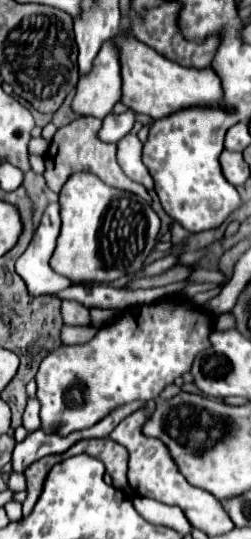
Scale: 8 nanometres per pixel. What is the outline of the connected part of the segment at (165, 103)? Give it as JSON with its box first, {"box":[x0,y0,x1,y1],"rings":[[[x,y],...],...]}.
{"box":[112,34,222,120],"rings":[[[116,34],[112,40],[118,40],[122,62],[122,104],[132,112],[158,120],[188,106],[222,106],[220,78],[212,68],[184,68],[128,34]]]}

